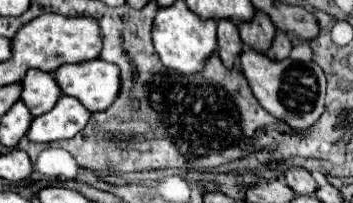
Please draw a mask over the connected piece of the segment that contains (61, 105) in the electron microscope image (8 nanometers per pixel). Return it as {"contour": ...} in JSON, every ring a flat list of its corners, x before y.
{"contour":[[61,96,55,108,43,116,37,116,27,132,31,142,55,142,73,138,79,130,85,128,89,112,81,106,79,100,71,96]]}

